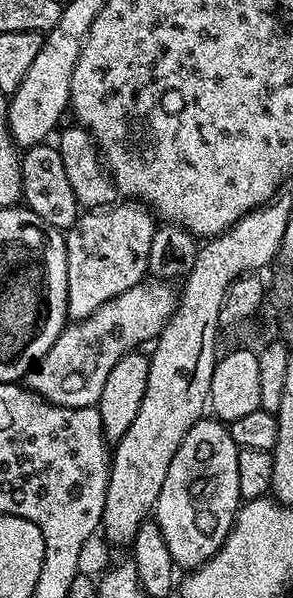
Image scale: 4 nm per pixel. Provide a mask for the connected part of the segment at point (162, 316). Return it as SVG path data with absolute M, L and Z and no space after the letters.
M152 278L116 294L85 320L78 320L66 326L59 338L55 338L51 350L47 350L47 354L43 354L43 358L23 377L24 387L43 397L48 404L58 404L64 408L94 407L99 394L103 394L103 386L107 382L107 374L111 374L111 366L115 366L115 362L119 362L119 358L123 358L128 352L140 349L144 340L156 341L177 308L177 297L178 293L172 283Z

